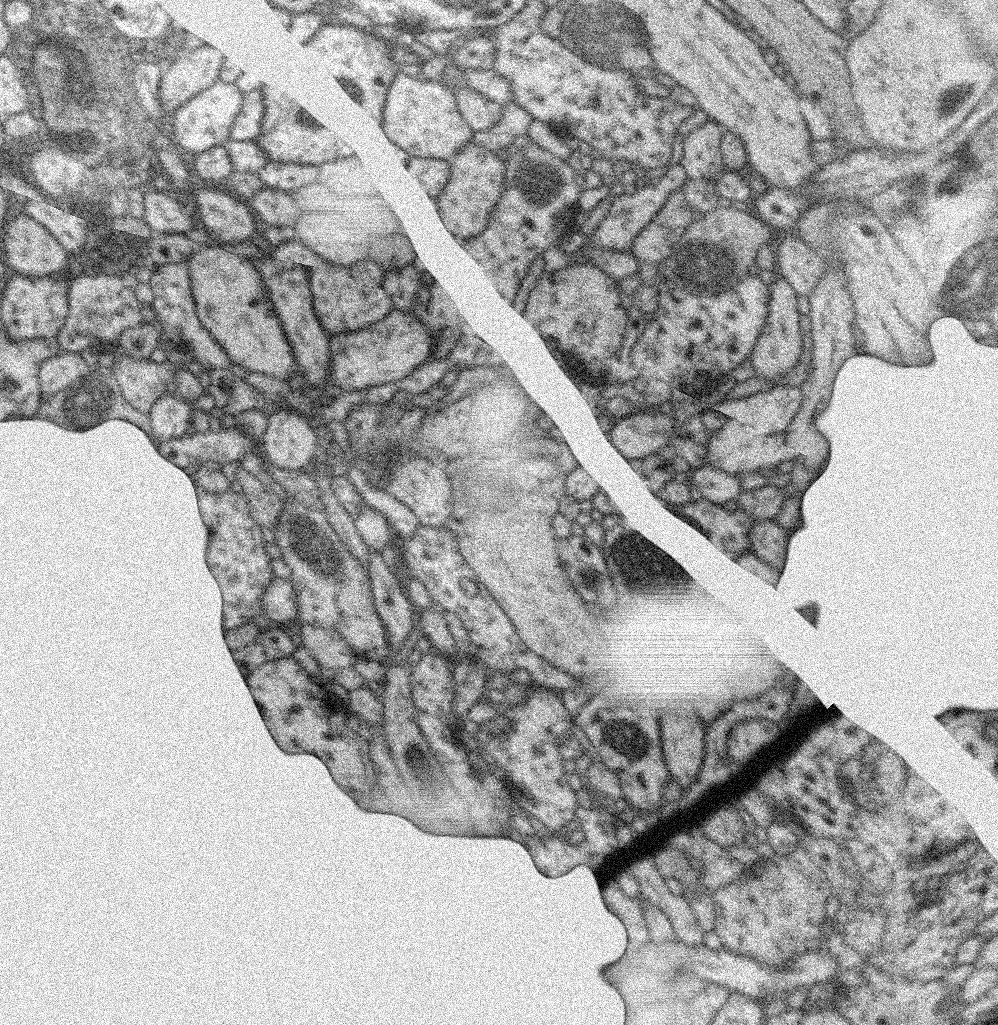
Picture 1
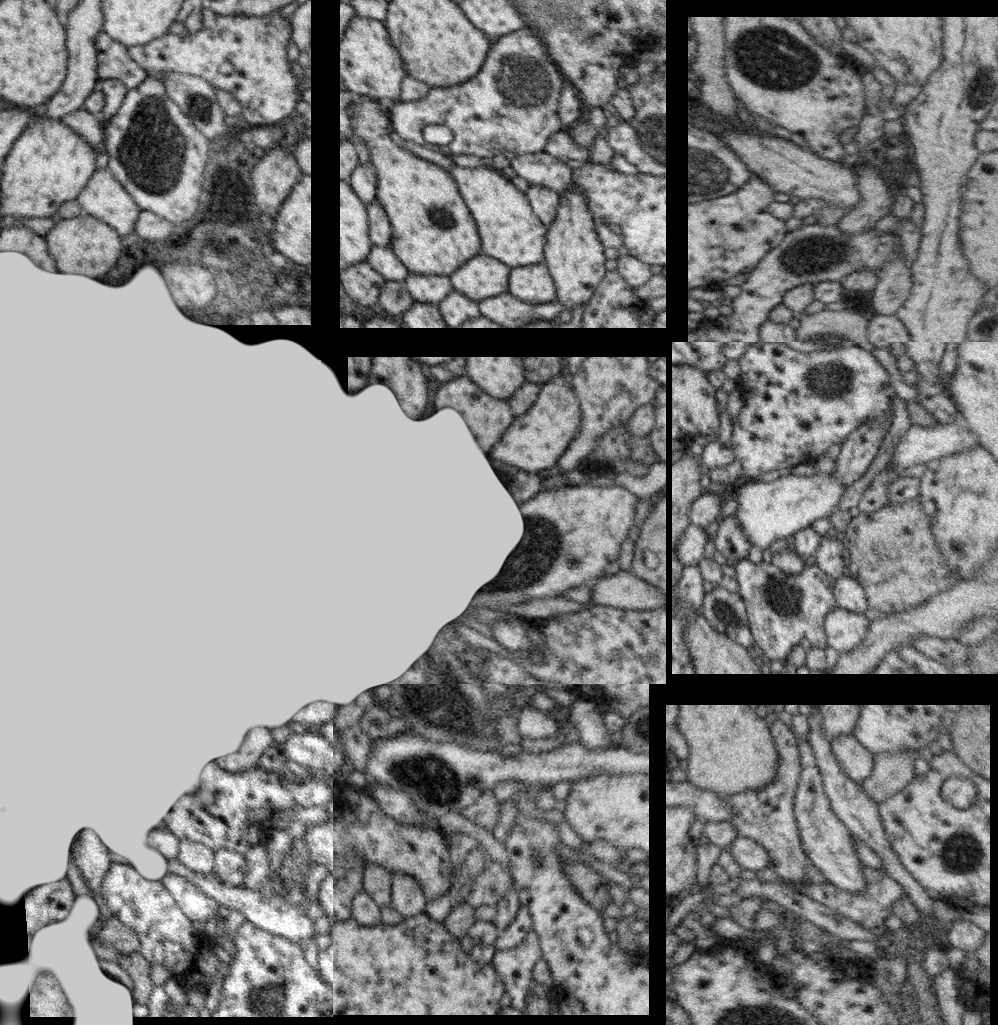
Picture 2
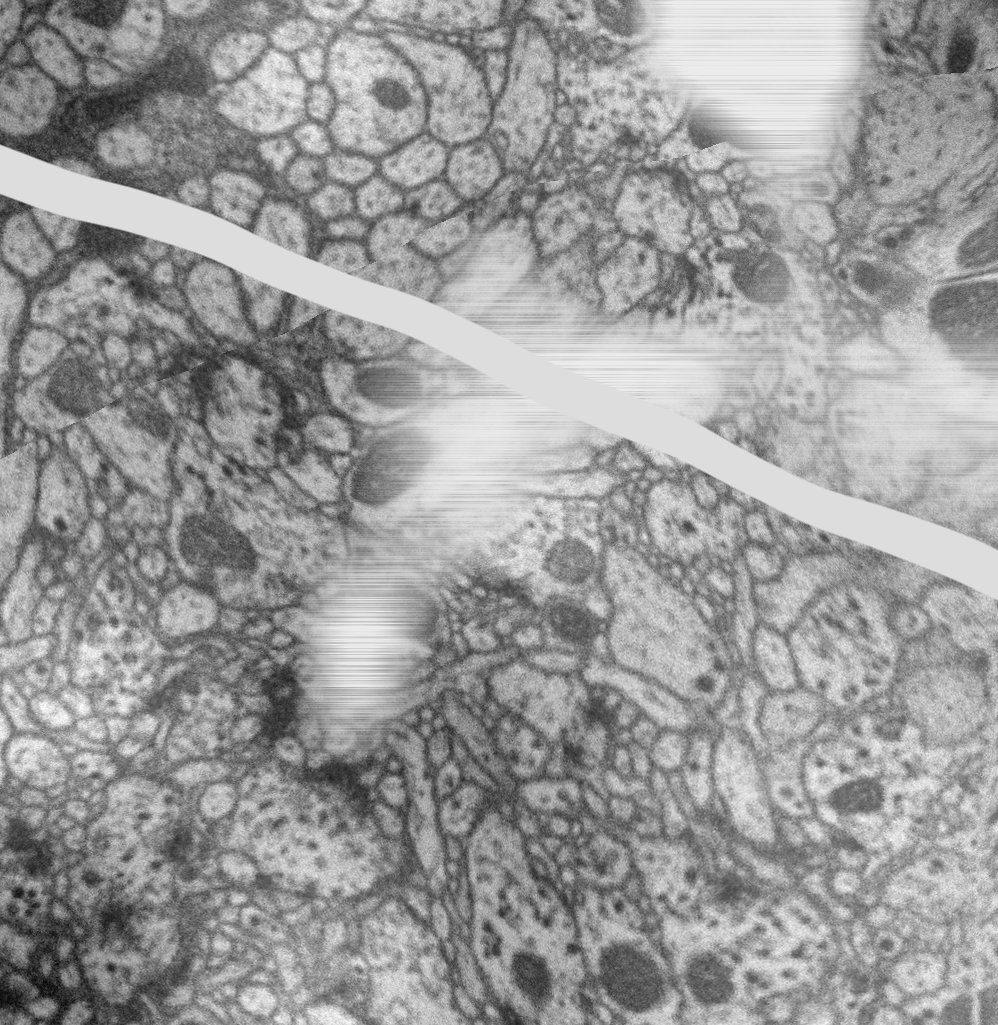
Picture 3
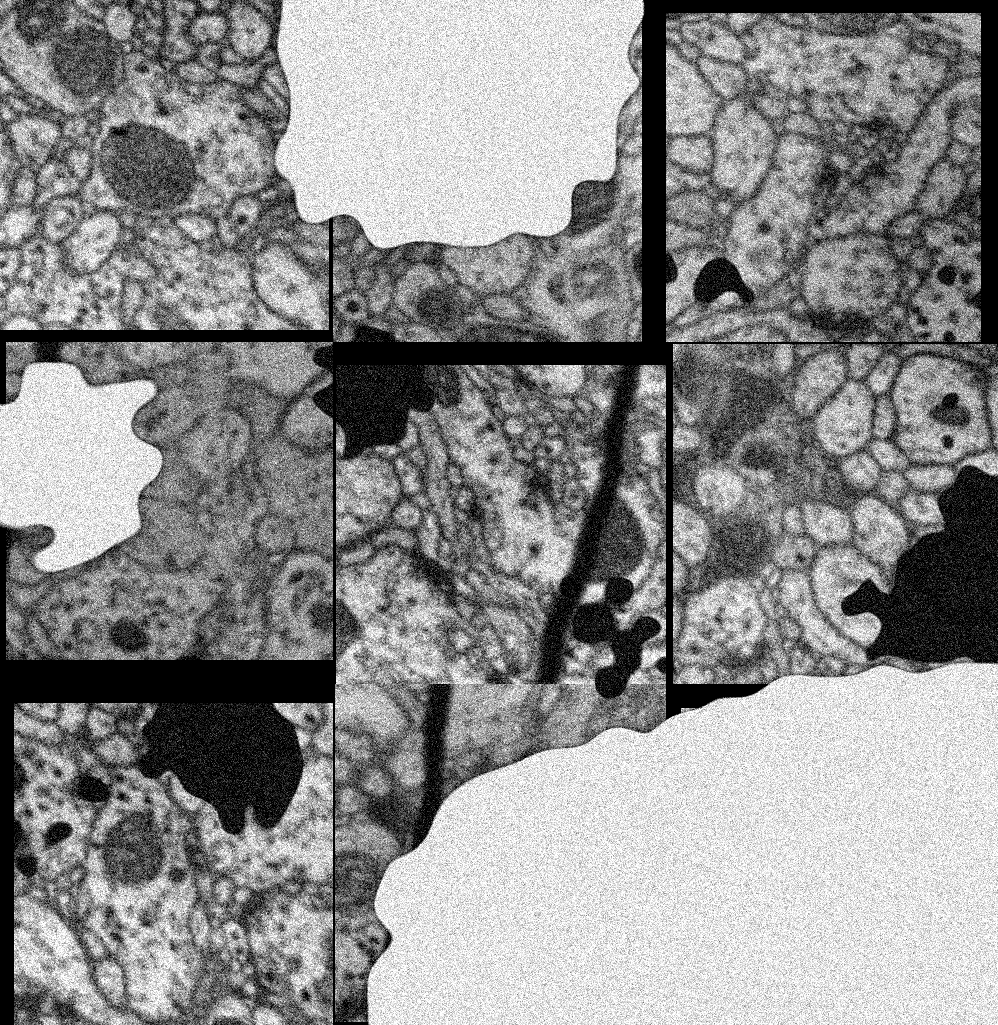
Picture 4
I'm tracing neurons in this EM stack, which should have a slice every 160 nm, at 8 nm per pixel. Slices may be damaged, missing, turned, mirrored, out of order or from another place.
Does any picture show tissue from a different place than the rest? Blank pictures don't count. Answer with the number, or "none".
none

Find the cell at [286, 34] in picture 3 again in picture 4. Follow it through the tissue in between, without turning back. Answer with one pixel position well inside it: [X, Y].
[862, 357]

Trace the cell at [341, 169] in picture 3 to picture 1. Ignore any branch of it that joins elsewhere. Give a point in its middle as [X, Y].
[288, 177]

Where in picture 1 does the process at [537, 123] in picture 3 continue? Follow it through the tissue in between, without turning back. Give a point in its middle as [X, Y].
[476, 184]

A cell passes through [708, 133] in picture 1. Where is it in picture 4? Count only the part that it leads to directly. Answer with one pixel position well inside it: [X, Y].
[971, 126]

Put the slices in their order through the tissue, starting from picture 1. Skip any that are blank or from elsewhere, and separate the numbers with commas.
1, 4, 2, 3

